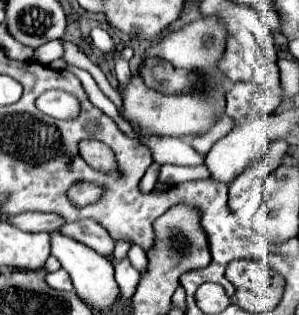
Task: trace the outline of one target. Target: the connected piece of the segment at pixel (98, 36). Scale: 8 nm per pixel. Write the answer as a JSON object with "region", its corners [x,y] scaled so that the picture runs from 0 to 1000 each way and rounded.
{"region":[[[318,83],[304,95],[304,121],[311,121],[311,140],[338,159],[338,165],[378,165],[378,127],[371,127],[371,114],[358,108],[358,95],[344,95],[344,89],[331,89],[331,83]]]}

